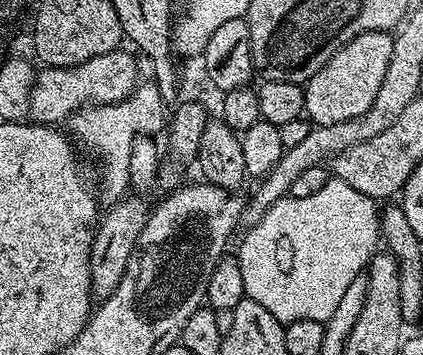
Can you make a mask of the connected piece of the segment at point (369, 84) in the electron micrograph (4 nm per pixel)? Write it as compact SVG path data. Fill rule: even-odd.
M379 30L354 36L347 42L310 80L303 83L304 114L315 125L329 126L346 122L351 118L361 118L374 104L374 96L378 96L378 88L382 88L382 76L386 76L386 64L390 64L393 35Z

